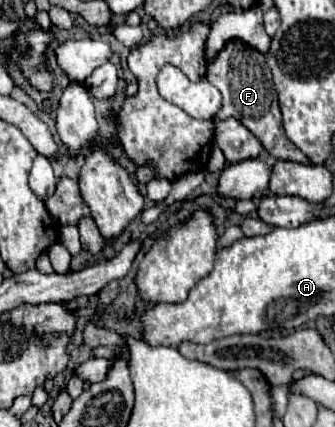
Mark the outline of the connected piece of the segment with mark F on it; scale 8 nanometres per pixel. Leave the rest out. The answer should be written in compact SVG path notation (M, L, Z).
M228 40L228 44L224 44L224 48L218 52L216 60L208 66L206 78L220 90L224 98L222 110L216 114L218 120L226 120L230 116L238 118L262 142L268 154L278 160L312 164L284 134L282 114L278 108L278 94L276 94L272 74L262 52L244 44L242 40Z

